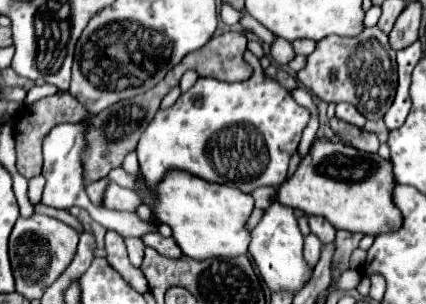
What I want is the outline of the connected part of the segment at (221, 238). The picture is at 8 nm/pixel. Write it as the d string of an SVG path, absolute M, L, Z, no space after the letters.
M168 170L156 186L150 188L144 184L142 202L152 208L160 222L172 228L182 252L194 260L240 256L248 252L250 232L244 230L244 222L254 208L254 200L238 188L206 182L184 170Z

